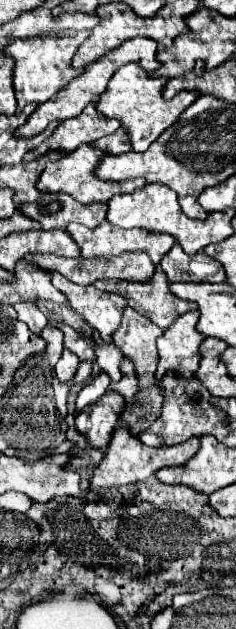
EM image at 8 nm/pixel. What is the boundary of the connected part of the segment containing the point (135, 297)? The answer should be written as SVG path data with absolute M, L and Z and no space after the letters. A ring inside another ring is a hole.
M157 266L157 274L153 276L153 282L147 284L105 280L105 282L95 282L95 286L105 292L127 296L129 306L139 314L143 314L145 318L149 318L161 330L167 330L181 314L189 310L197 310L193 302L185 302L169 294L169 280L165 278L165 274L161 274L159 266Z

